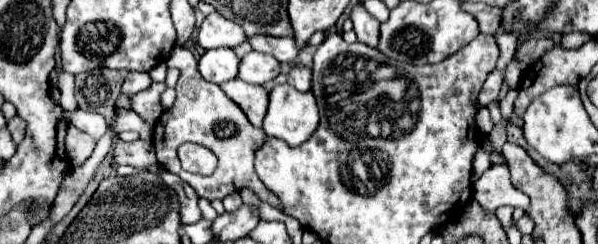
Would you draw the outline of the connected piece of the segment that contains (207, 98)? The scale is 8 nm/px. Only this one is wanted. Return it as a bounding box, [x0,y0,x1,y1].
[153,46,281,210]

